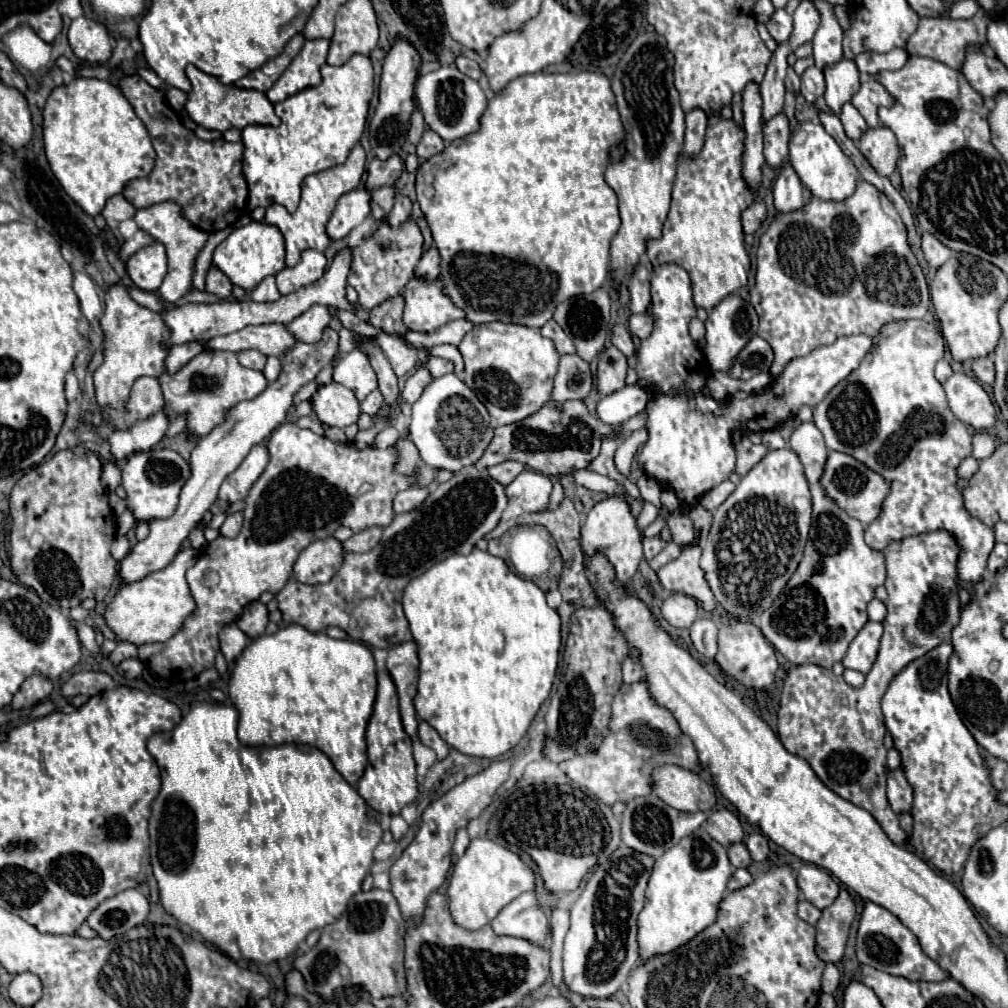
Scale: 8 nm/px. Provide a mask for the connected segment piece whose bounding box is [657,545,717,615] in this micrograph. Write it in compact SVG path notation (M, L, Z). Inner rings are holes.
M693 545L693 547L685 549L675 561L663 565L657 571L657 577L665 589L693 597L705 613L713 615L717 601L715 601L711 589L707 587L705 573L699 567L699 557L701 557L701 549L697 545Z

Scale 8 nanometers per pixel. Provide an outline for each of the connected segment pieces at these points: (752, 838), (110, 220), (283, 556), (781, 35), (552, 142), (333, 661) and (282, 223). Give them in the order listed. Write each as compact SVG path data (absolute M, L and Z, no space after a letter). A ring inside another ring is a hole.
M751 833L745 845L747 845L753 861L763 861L763 859L767 859L767 855L769 855L769 841L767 841L765 835L761 835L761 833Z
M119 193L107 201L107 205L103 209L103 217L105 217L109 229L117 229L117 225L125 219L131 219L135 215L135 211L137 209Z
M283 423L275 429L275 437L271 435L267 443L271 461L267 469L261 473L261 477L253 483L249 489L249 495L245 499L245 527L241 529L239 537L227 539L217 537L215 547L213 541L203 549L197 563L187 571L187 583L191 587L191 593L197 601L197 609L191 617L185 619L183 627L165 643L149 643L139 647L139 661L155 671L159 677L167 681L189 681L197 677L201 671L211 669L215 665L215 655L219 651L219 631L227 625L239 619L243 607L255 599L259 599L261 593L271 591L277 595L283 585L291 577L291 569L299 553L313 541L325 539L333 535L337 525L345 525L349 529L363 531L367 527L387 527L391 519L395 517L393 511L393 497L409 487L427 487L433 483L433 469L425 463L419 463L419 483L411 483L407 475L399 475L395 471L395 463L399 461L399 453L395 447L389 449L377 449L367 447L363 451L353 449L349 443L335 443L327 437L315 435L309 429L301 429L295 423ZM211 571L217 573L219 581L213 587L211 583Z
M775 9L771 19L767 21L767 31L777 43L785 43L793 31L793 19L785 9Z
M533 73L513 79L507 87L503 87L487 105L481 117L481 129L463 139L455 139L449 147L437 155L435 171L431 171L431 159L421 163L417 171L417 201L421 211L429 223L433 243L441 255L441 279L443 293L465 313L465 319L471 323L517 323L525 327L543 327L553 317L553 311L559 303L575 297L597 291L607 279L609 271L609 243L617 233L621 219L617 209L617 195L603 179L603 171L611 157L617 155L617 145L623 141L623 125L619 119L619 111L615 107L615 93L611 91L611 83L603 73Z
M287 625L283 629L279 629L273 635L261 635L257 637L235 661L235 669L231 673L231 679L228 683L229 699L233 701L235 709L239 711L239 741L247 747L275 747L275 745L283 745L283 743L303 743L303 745L313 745L317 749L321 749L333 763L333 767L337 769L337 773L351 785L355 787L359 783L359 779L363 777L363 771L367 767L367 751L365 751L365 729L367 729L367 721L371 717L373 711L373 701L375 701L375 691L377 691L377 679L375 679L375 659L371 655L371 651L367 649L367 645L353 641L353 639L333 639L325 633L311 633L301 625Z
M357 143L351 149L351 153L349 153L349 157L347 157L347 161L343 165L335 165L331 169L325 169L325 171L319 171L315 175L305 177L305 181L303 181L303 193L301 193L301 203L299 203L299 207L297 207L295 213L289 213L281 205L271 205L267 209L265 223L279 227L279 231L285 237L285 251L287 251L287 265L289 267L293 267L295 263L299 263L301 253L305 249L325 251L325 247L331 243L331 239L325 233L325 225L327 225L327 221L329 221L329 217L331 217L331 213L333 213L339 197L345 195L347 191L353 191L361 183L363 173L365 173L365 151Z

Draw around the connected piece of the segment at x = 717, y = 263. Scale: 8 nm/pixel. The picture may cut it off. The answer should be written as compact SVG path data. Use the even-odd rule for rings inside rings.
M721 115L709 117L701 153L689 157L683 151L679 157L671 211L663 225L663 235L647 241L647 255L655 267L677 263L687 269L693 285L693 301L707 311L747 285L747 273L751 269L743 245L741 213L755 201L757 193L743 179L743 139L745 131L735 119Z

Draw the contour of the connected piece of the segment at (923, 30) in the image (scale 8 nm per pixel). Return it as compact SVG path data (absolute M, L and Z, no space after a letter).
M979 9L971 19L959 19L959 21L953 21L949 17L921 17L919 19L919 27L911 35L911 39L907 41L905 49L907 49L909 55L931 57L935 61L941 61L941 63L953 67L953 69L961 69L967 45L971 45L971 43L987 45L985 33L987 33L989 21L991 21L991 17L983 9Z

